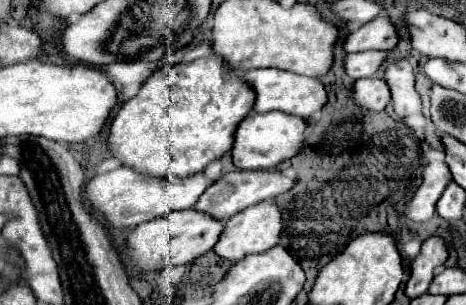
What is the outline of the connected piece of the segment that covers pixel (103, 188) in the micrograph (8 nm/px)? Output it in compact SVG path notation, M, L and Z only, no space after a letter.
M119 166L111 172L95 176L87 184L87 194L95 210L101 212L109 224L117 228L133 228L137 224L149 222L169 212L193 208L195 200L199 200L199 196L211 184L213 180L209 180L205 172L197 172L195 176L187 176L187 178L153 178L153 176L141 176L129 166Z

